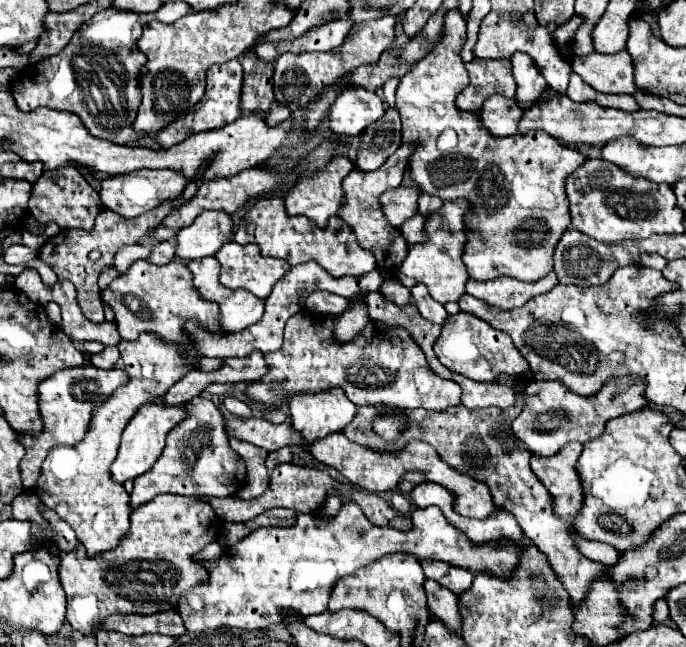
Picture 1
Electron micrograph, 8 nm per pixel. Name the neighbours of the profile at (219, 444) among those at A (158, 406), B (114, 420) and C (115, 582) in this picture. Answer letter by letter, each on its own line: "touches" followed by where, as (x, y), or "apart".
A: touches (165, 443)
B: touches (130, 503)
C: touches (167, 493)

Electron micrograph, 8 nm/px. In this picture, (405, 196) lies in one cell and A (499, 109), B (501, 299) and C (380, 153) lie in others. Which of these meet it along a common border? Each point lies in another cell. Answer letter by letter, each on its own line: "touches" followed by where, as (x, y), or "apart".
A: apart
B: apart
C: apart

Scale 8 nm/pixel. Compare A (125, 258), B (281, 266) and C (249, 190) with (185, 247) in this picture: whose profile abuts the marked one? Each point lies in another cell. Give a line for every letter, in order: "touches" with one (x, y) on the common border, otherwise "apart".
A: apart
B: touches (221, 246)
C: touches (198, 215)

